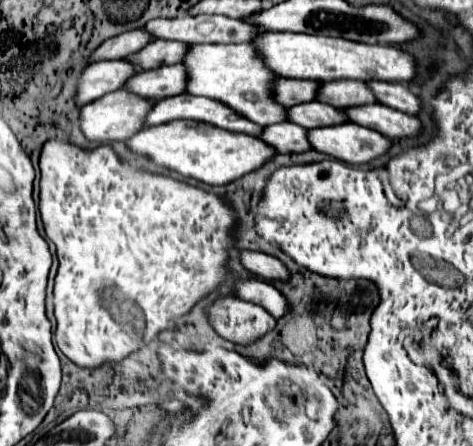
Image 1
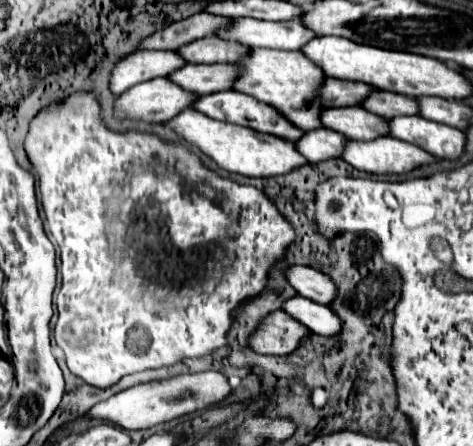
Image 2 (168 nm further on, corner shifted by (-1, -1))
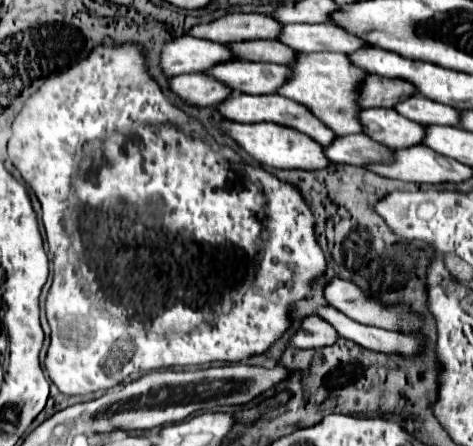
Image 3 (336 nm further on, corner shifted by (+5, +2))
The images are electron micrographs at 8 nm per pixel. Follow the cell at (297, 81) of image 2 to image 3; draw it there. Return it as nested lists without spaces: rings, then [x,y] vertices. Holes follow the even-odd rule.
[[[294,53],[292,63],[288,65],[290,75],[278,87],[278,95],[288,97],[312,111],[326,127],[330,127],[336,135],[360,133],[358,127],[358,111],[360,107],[354,103],[354,83],[362,79],[362,71],[354,71],[350,63],[346,63],[346,55],[342,53]]]

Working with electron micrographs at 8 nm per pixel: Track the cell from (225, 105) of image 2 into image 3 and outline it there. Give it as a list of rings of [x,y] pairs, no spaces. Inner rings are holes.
[[[232,93],[228,99],[224,99],[222,103],[218,103],[214,107],[222,117],[236,121],[236,123],[278,123],[284,127],[292,127],[296,131],[302,131],[304,135],[308,135],[310,139],[318,141],[318,143],[330,143],[330,139],[334,139],[334,133],[328,127],[322,127],[322,123],[318,123],[318,119],[314,119],[314,115],[310,115],[310,111],[306,111],[306,107],[302,107],[300,103],[294,103],[286,97],[280,97],[276,93],[272,95],[248,95],[248,93]]]

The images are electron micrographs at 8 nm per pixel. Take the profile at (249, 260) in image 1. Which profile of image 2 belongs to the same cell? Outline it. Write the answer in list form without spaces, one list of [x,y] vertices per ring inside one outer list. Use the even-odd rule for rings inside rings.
[[[290,266],[286,270],[286,278],[304,298],[310,298],[318,304],[332,304],[336,300],[336,284],[324,272],[308,266]]]

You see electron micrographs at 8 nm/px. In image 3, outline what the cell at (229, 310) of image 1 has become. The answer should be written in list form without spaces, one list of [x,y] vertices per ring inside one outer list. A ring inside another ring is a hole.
[[[310,315],[300,321],[300,329],[286,341],[286,345],[298,349],[318,349],[332,345],[336,339],[338,333],[334,331],[334,327],[330,327],[330,323]]]

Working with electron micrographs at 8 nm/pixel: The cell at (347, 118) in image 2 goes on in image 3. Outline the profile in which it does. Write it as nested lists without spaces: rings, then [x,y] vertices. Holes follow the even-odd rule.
[[[364,109],[360,111],[360,125],[362,133],[390,149],[422,141],[422,125],[398,115],[394,109]]]

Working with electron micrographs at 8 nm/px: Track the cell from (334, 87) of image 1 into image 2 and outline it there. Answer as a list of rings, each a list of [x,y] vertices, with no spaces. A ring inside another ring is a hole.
[[[378,90],[378,92],[370,94],[370,98],[366,98],[362,102],[362,106],[384,118],[420,114],[420,108],[416,106],[416,98],[402,96],[396,92],[386,92],[386,90]]]

